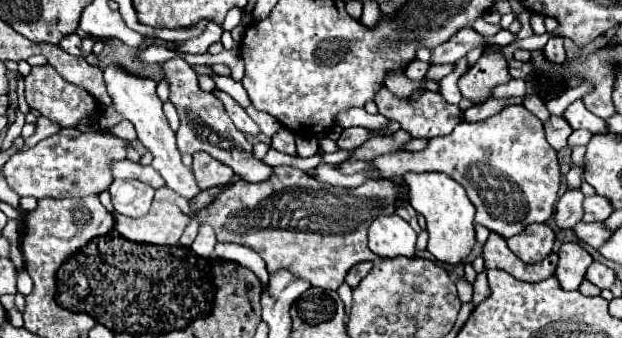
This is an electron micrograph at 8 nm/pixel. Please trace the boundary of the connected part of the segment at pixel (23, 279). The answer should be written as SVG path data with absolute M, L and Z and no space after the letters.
M16 269L16 271L18 271L16 289L18 289L18 293L22 293L22 295L26 297L26 295L30 295L30 291L32 291L32 279L30 279L30 275L26 273L26 269Z

